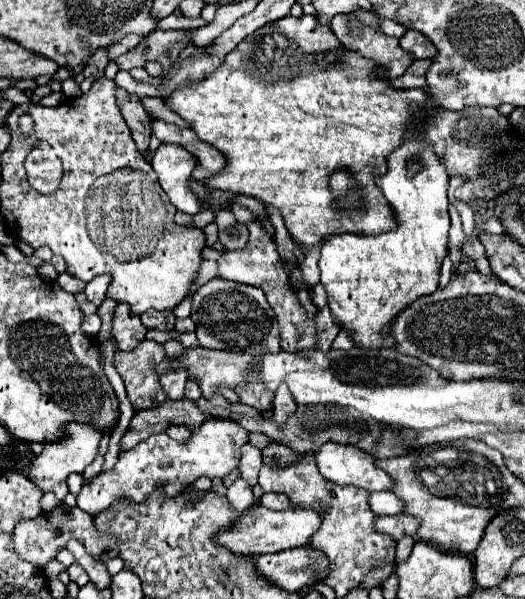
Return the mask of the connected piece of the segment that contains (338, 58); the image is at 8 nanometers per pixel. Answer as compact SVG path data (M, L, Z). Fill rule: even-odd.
M287 16L287 18L281 18L273 24L267 24L259 30L255 30L253 34L249 34L243 42L239 42L235 46L235 50L231 50L225 60L221 62L221 66L211 72L209 76L205 76L203 80L189 80L189 82L183 82L173 94L169 94L165 98L165 106L171 108L175 114L179 114L187 124L189 128L207 144L211 144L213 148L217 148L223 156L225 156L225 170L213 174L207 178L207 186L209 188L215 188L215 190L229 190L229 192L241 192L241 194L249 194L249 196L255 196L257 200L261 200L263 204L273 204L281 210L283 214L283 220L285 220L285 227L290 234L290 241L286 241L285 246L278 249L279 254L284 260L291 262L292 264L300 264L304 258L304 252L302 250L303 245L314 245L315 242L319 242L319 238L325 238L327 234L331 232L359 232L359 234L379 234L379 232L387 232L387 230L393 230L395 228L395 218L391 214L391 208L387 206L383 194L379 194L379 190L375 188L373 184L373 176L375 174L381 174L385 168L385 158L389 154L389 150L395 150L395 146L399 146L401 138L405 136L405 126L407 122L411 120L411 114L409 114L409 108L411 106L421 106L423 100L427 98L427 92L421 90L421 88L413 88L413 90L395 90L387 84L387 80L379 78L373 74L373 68L375 68L375 62L371 60L365 60L363 56L355 54L355 52L349 52L347 48L343 48L339 44L339 40L335 38L335 34L331 32L331 28L327 24L317 24L317 18L315 16L301 16L301 18L293 18L293 16ZM337 168L349 168L351 172L357 174L357 180L359 184L363 186L363 194L367 198L367 208L363 212L343 212L343 210L335 210L331 206L331 194L329 194L329 188L327 188L327 176L337 170Z

